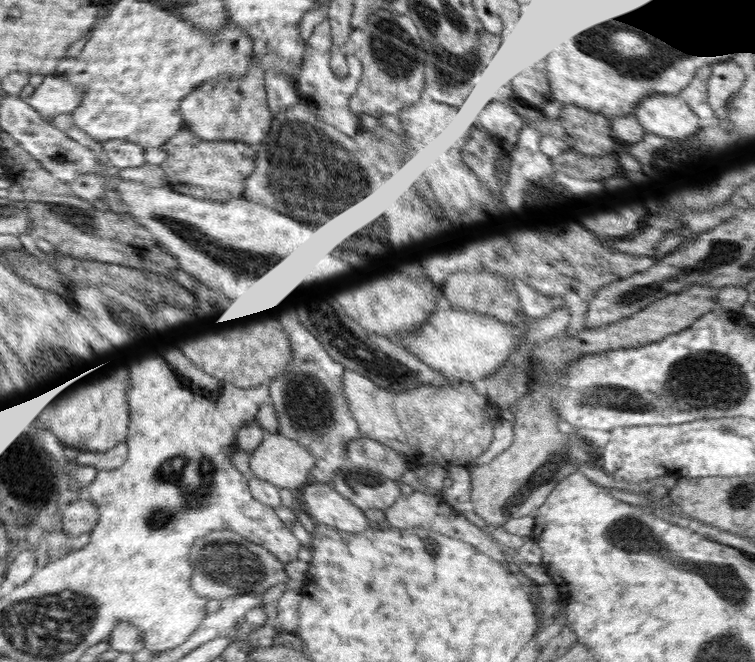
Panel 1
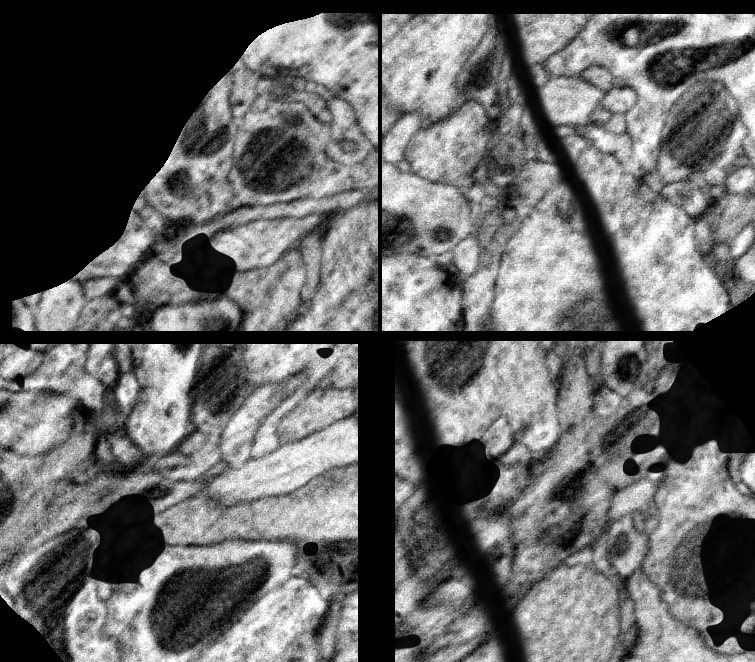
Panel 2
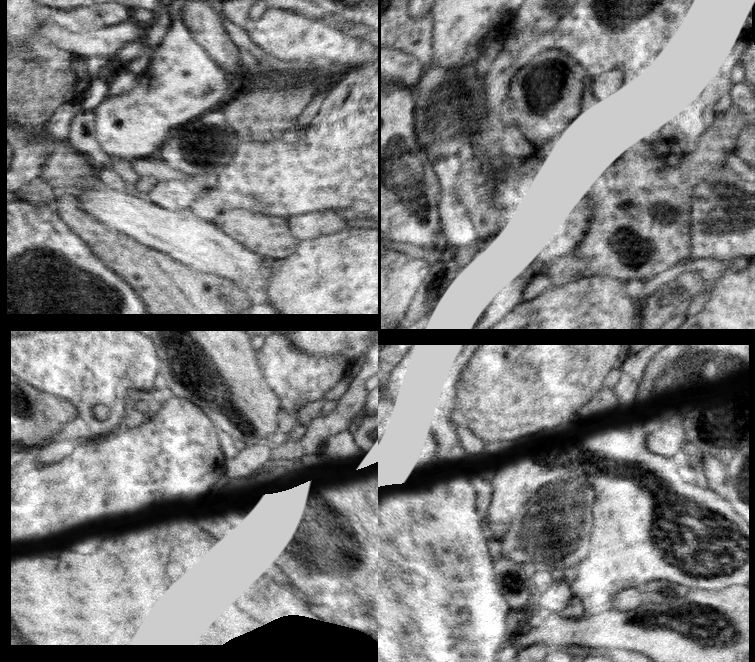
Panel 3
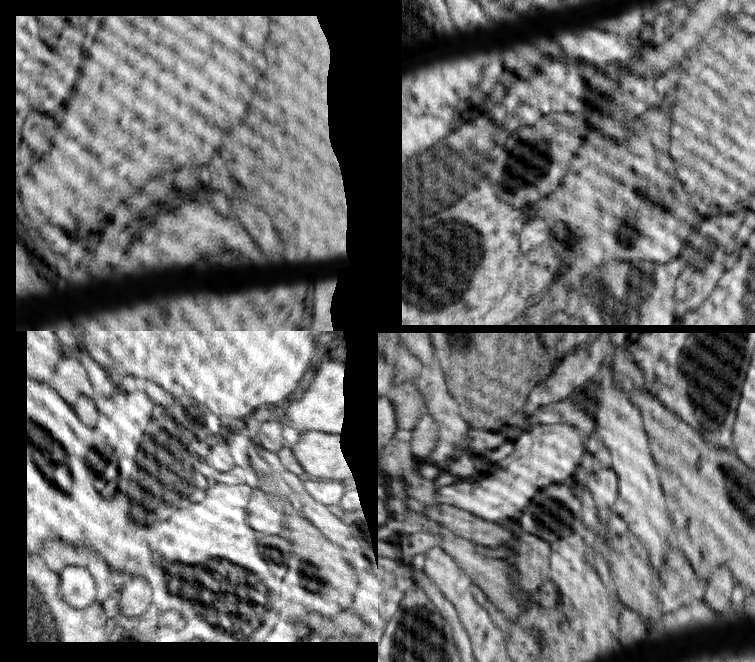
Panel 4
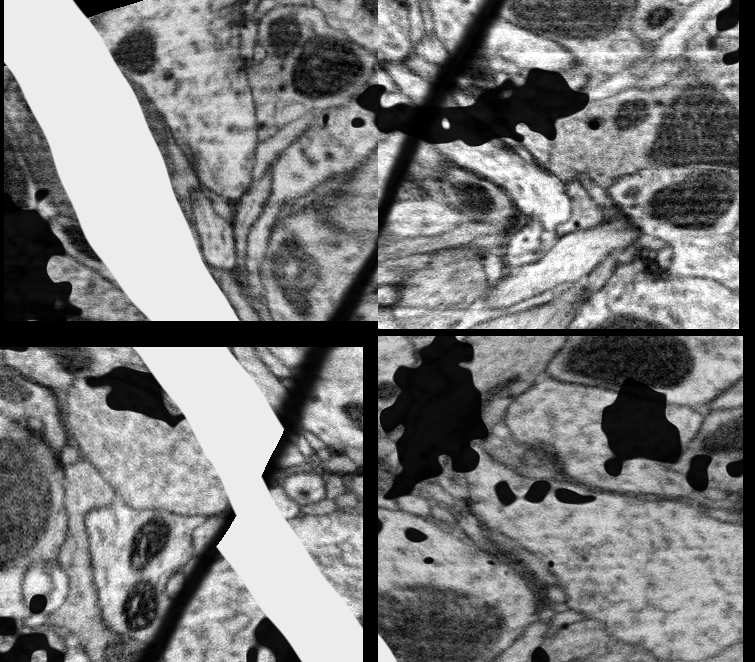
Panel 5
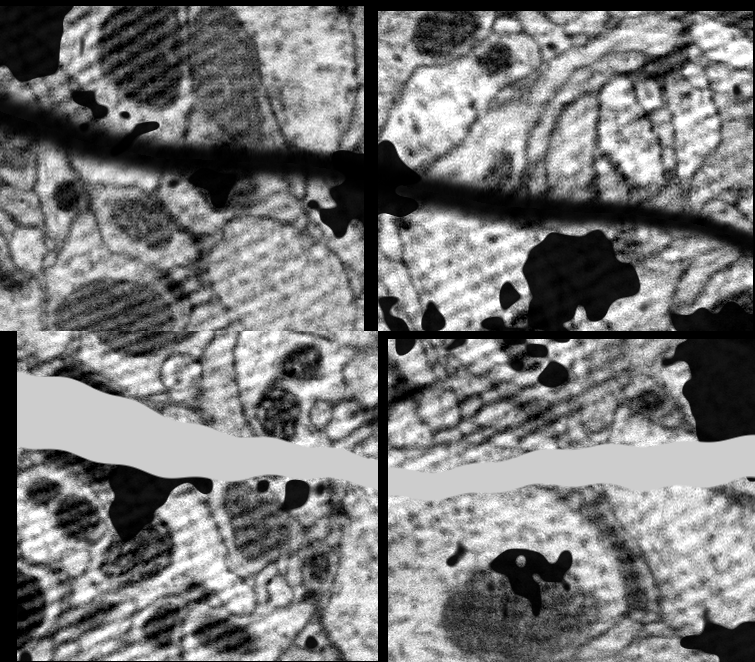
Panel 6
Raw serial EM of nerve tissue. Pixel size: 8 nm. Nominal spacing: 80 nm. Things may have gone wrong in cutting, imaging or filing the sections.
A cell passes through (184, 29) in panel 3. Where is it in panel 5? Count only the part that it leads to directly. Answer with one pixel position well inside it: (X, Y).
(536, 191)

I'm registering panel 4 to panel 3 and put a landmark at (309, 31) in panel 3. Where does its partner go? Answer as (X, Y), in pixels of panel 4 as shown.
(453, 591)

